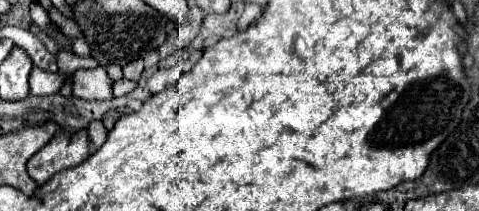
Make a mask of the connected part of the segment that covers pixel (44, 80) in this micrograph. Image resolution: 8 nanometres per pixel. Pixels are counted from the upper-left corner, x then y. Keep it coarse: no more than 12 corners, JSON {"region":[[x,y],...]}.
{"region":[[32,67],[30,95],[54,95],[70,77]]}

